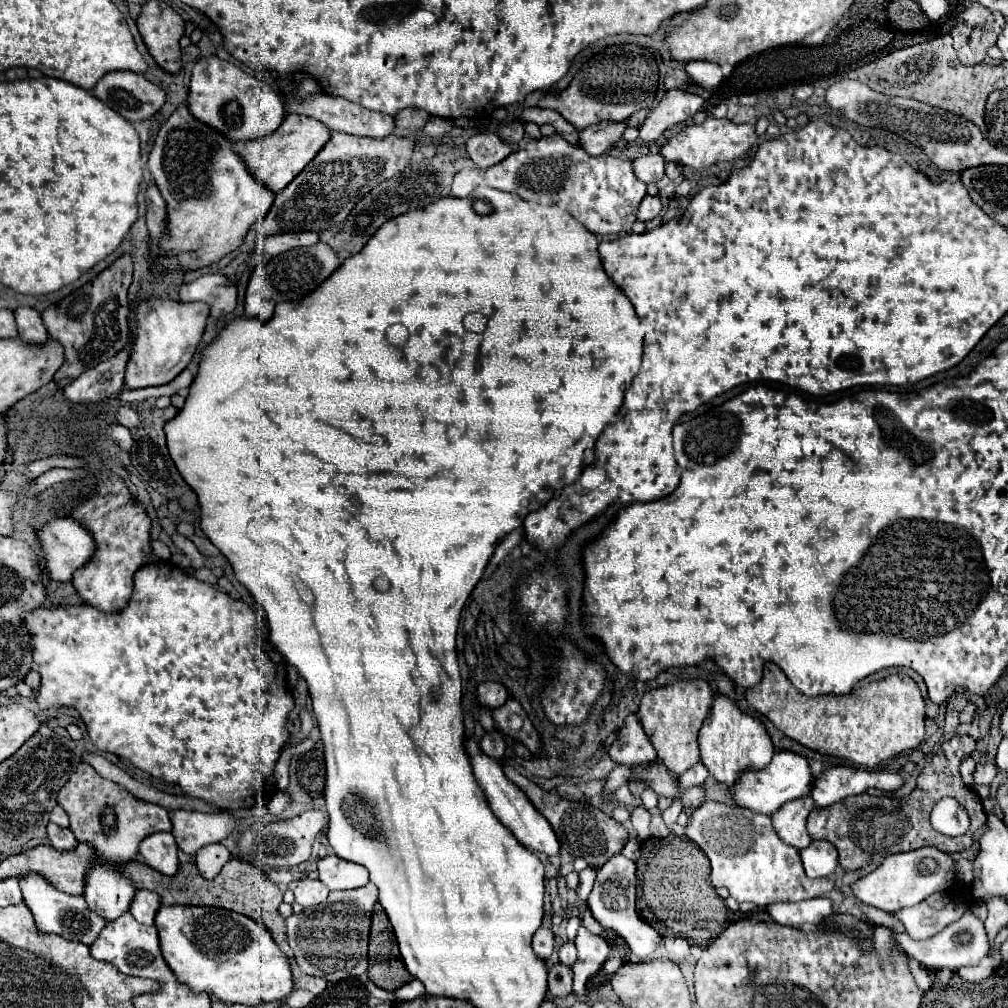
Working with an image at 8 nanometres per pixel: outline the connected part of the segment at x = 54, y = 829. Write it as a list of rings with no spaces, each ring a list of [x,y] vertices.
[[[55,823],[47,825],[47,837],[49,837],[51,845],[59,851],[67,851],[67,849],[73,849],[77,845],[77,839],[73,837],[73,833],[69,829],[55,825]]]

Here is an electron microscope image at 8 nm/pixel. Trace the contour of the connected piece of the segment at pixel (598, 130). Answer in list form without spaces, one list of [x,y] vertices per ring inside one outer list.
[[[599,121],[583,131],[579,131],[579,145],[587,155],[597,157],[613,147],[621,139],[625,131],[625,123],[613,123],[613,121]]]

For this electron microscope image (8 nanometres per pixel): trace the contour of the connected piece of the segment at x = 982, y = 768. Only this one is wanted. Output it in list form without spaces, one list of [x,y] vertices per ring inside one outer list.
[[[977,765],[973,771],[973,783],[975,785],[987,785],[995,777],[995,765]]]

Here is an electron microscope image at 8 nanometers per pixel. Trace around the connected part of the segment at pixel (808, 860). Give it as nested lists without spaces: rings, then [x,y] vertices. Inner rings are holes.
[[[811,841],[811,845],[801,851],[801,859],[811,879],[829,877],[837,869],[837,849],[829,841]]]

